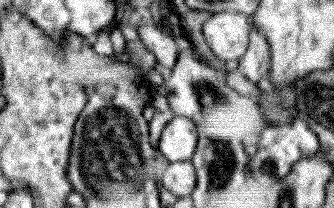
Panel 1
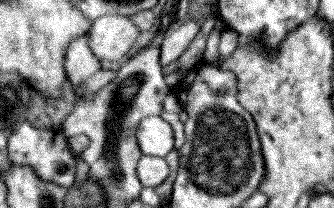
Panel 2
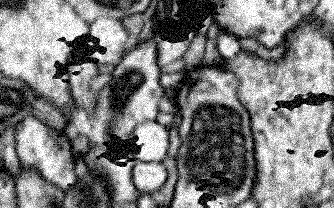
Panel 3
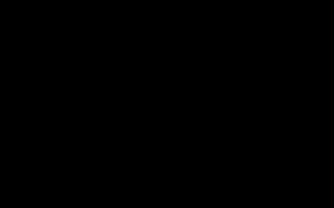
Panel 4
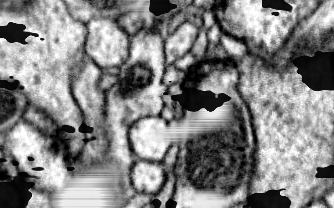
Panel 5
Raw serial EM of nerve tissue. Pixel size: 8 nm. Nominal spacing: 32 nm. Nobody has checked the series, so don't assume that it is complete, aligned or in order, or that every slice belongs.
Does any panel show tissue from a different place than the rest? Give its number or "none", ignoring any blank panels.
none

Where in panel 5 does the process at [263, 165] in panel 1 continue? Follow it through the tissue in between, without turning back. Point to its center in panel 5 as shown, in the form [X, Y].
[43, 162]

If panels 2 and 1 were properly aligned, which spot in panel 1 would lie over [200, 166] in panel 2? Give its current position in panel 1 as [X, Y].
[132, 170]

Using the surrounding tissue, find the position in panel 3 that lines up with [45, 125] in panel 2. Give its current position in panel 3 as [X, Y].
[54, 122]

